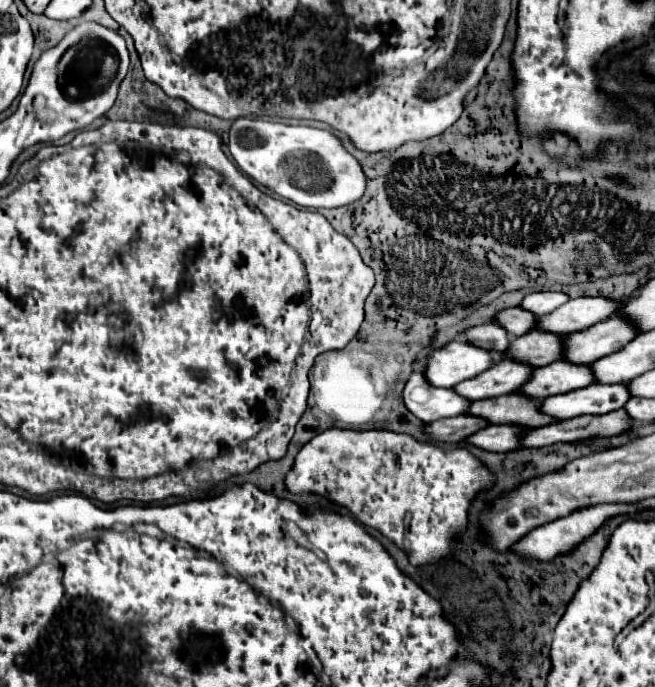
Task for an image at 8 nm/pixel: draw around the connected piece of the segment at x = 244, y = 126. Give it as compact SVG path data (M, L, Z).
M238 118L228 132L228 150L234 162L256 182L270 188L278 196L302 206L302 208L340 208L352 204L364 196L366 176L358 160L344 150L340 140L330 130L310 126L286 126L280 122L268 122L258 118Z

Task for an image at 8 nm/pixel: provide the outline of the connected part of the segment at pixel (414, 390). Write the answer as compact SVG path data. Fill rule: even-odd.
M416 368L402 390L402 400L408 412L420 418L424 424L464 414L470 402L458 396L450 388L434 388L424 380L422 368Z

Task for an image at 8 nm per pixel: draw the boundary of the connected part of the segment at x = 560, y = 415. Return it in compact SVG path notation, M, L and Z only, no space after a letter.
M590 384L586 388L542 400L540 412L552 416L554 420L572 420L584 414L600 416L620 410L628 402L628 398L630 394L624 384L608 384L608 386Z

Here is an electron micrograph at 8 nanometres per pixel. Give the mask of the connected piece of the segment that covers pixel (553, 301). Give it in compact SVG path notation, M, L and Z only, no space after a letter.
M534 292L534 294L528 294L520 302L520 308L528 310L536 316L544 316L544 314L556 310L558 306L562 306L564 302L568 302L568 296L562 292Z

